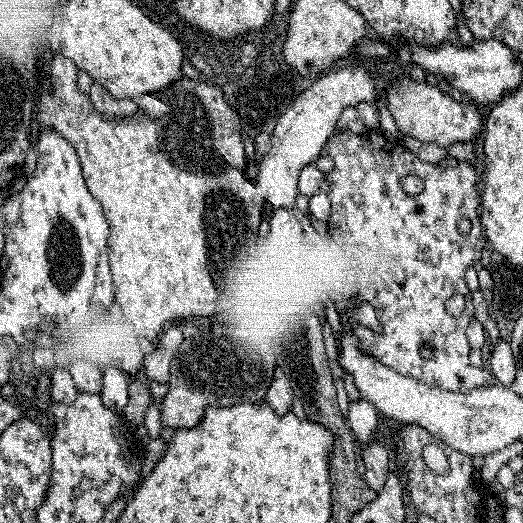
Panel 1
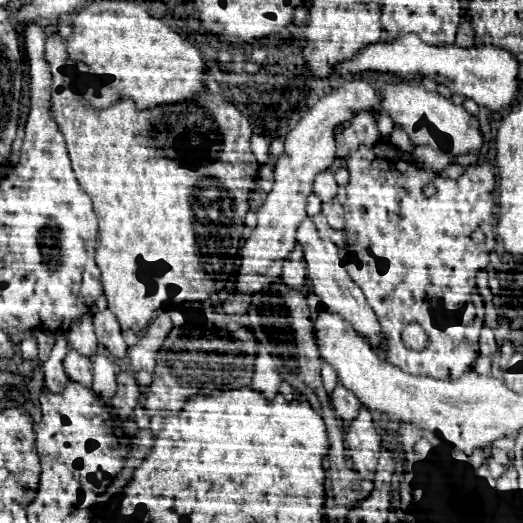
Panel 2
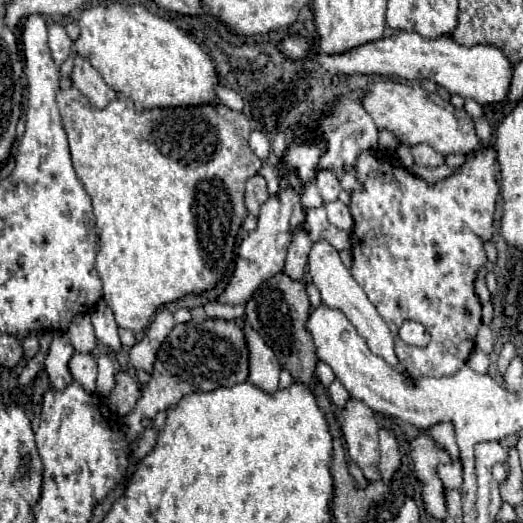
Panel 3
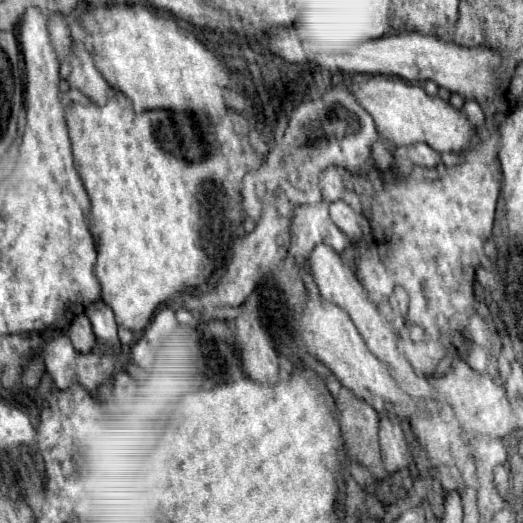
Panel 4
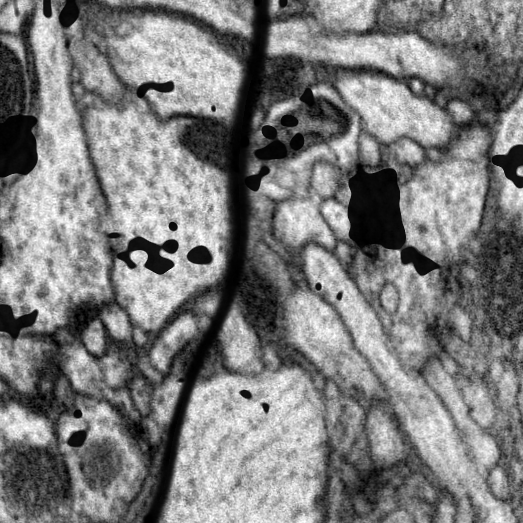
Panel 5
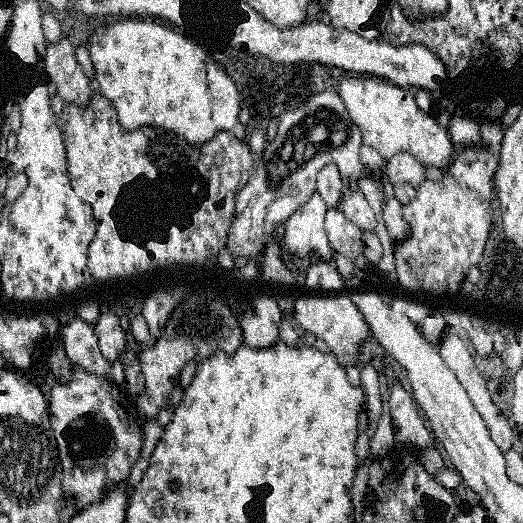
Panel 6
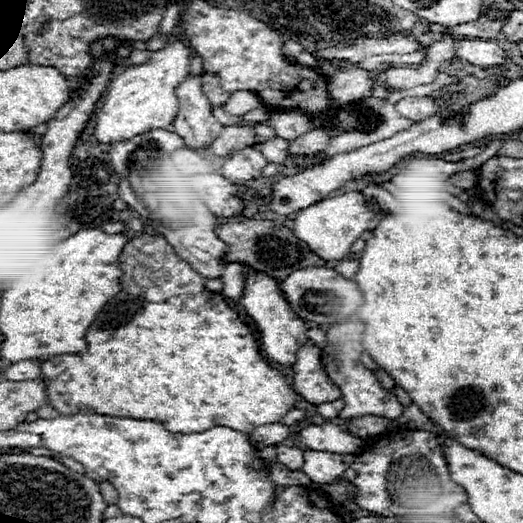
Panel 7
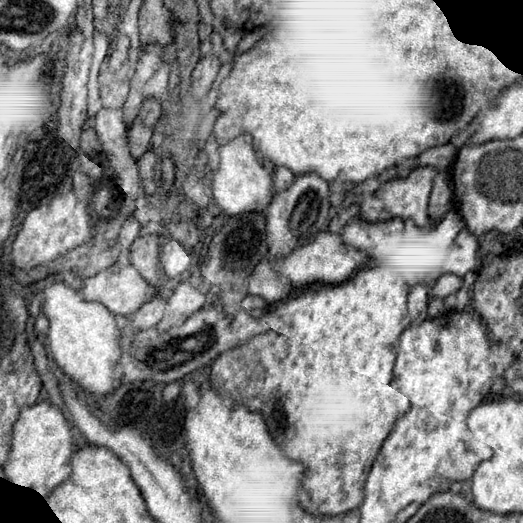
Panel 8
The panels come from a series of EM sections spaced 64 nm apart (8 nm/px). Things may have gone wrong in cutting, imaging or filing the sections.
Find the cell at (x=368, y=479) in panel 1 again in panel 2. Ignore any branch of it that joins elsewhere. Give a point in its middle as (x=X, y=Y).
(x=364, y=446)

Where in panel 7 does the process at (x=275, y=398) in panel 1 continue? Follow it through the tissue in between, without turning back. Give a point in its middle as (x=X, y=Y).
(x=318, y=295)

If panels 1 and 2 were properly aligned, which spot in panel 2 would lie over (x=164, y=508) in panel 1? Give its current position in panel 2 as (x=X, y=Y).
(x=151, y=499)

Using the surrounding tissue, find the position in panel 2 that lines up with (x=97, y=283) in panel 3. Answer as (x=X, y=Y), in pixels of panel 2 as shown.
(x=97, y=283)

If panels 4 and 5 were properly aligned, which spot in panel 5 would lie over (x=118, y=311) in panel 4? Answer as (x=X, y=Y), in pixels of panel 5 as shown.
(x=134, y=315)

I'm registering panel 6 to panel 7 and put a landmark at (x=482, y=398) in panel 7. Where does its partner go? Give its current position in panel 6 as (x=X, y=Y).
(x=188, y=499)

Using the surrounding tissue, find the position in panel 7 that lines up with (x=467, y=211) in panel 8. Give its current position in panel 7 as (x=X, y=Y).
(x=367, y=456)

